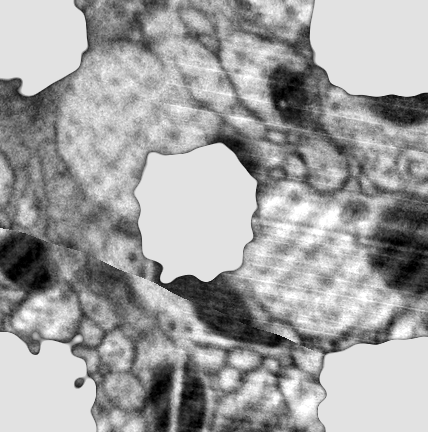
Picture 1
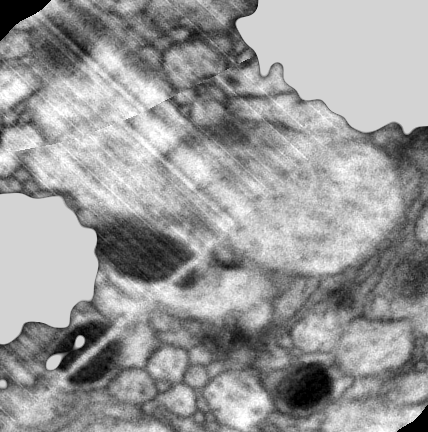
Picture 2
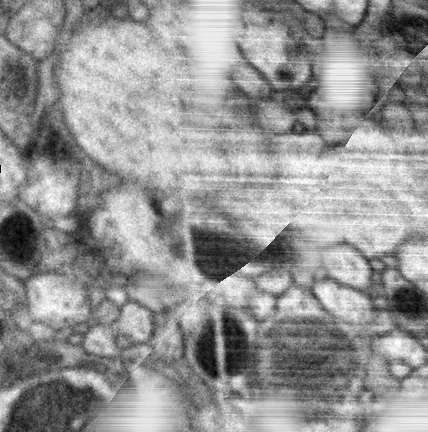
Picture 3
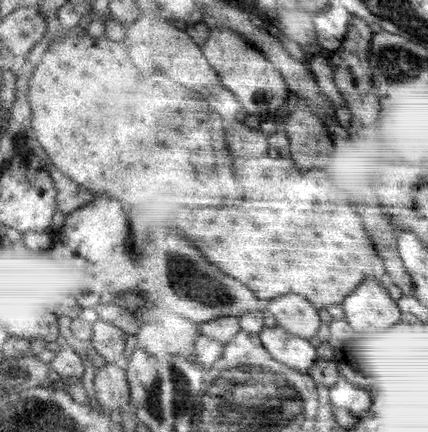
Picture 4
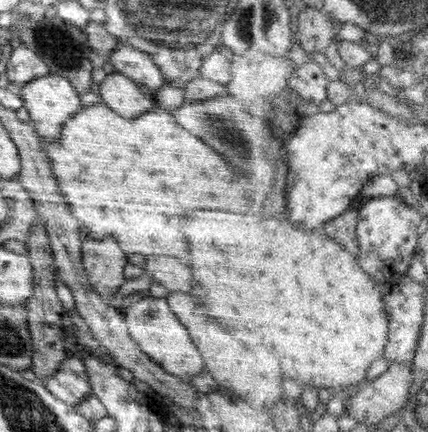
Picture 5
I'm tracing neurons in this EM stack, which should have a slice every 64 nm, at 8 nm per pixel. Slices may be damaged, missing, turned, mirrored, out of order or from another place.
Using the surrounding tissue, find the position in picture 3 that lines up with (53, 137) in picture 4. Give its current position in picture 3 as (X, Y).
(78, 118)

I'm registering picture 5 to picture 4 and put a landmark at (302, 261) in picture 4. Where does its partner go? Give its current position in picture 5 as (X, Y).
(114, 149)

